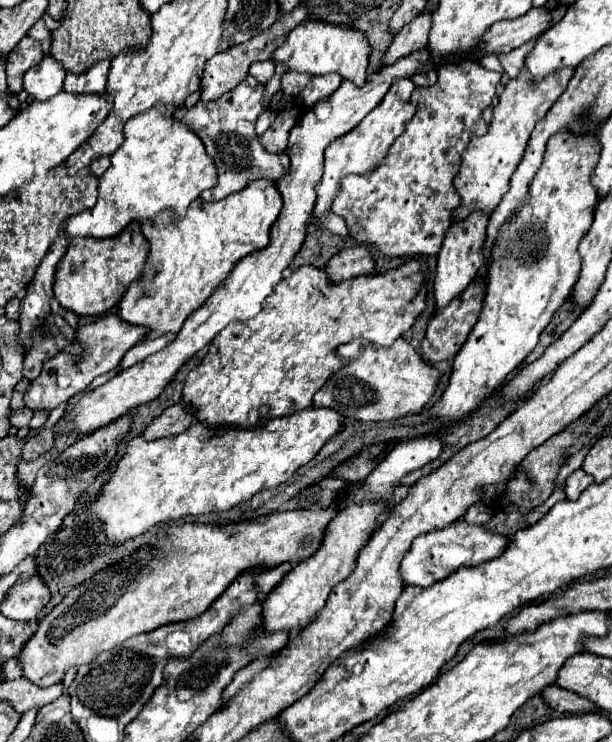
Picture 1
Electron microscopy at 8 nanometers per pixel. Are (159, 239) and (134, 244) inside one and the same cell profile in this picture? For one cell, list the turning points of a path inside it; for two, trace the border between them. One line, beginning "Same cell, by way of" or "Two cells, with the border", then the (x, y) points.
Two cells, with the border (116, 310), (128, 287), (141, 278), (142, 271), (146, 266), (149, 243), (142, 233), (142, 223)

